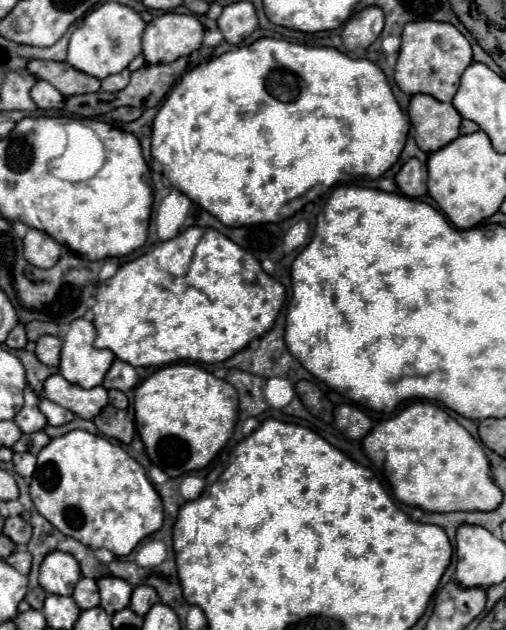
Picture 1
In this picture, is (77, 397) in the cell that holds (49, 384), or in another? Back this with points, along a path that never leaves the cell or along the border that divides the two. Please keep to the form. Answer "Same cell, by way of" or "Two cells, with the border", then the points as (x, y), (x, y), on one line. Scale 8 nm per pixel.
Same cell, by way of (62, 389)

